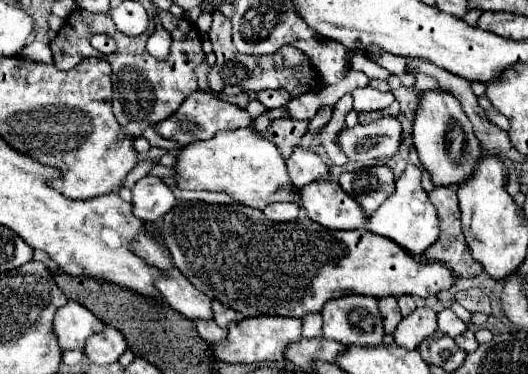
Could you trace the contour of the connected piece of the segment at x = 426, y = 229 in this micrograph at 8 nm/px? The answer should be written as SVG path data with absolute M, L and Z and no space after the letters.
M407 163L405 173L395 181L395 191L391 197L387 197L379 209L369 219L369 231L383 235L391 241L395 241L399 247L403 247L411 257L423 255L427 247L431 247L439 237L439 225L437 225L437 211L429 203L427 193L421 187L421 169L413 163Z

